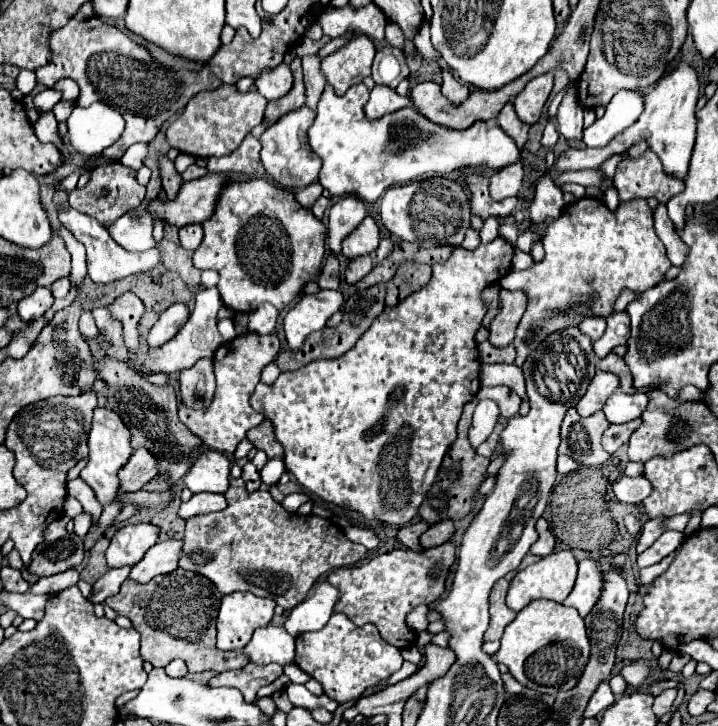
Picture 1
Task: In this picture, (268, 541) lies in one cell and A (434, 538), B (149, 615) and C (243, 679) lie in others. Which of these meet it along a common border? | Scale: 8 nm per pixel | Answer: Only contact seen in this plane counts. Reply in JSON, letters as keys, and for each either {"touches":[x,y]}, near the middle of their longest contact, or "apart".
{"A":"apart","B":{"touches":[204,577]},"C":"apart"}

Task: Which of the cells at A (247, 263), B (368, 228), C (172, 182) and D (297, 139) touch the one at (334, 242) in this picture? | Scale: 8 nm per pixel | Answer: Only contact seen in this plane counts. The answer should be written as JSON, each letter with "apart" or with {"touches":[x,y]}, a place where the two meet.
{"A":{"touches":[325,235]},"B":{"touches":[350,232]},"C":"apart","D":"apart"}

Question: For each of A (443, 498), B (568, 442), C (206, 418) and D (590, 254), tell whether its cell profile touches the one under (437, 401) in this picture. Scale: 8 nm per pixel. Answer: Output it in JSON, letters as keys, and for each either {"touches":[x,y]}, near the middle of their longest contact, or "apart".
{"A":{"touches":[444,455]},"B":"apart","C":{"touches":[252,406]},"D":{"touches":[503,275]}}

